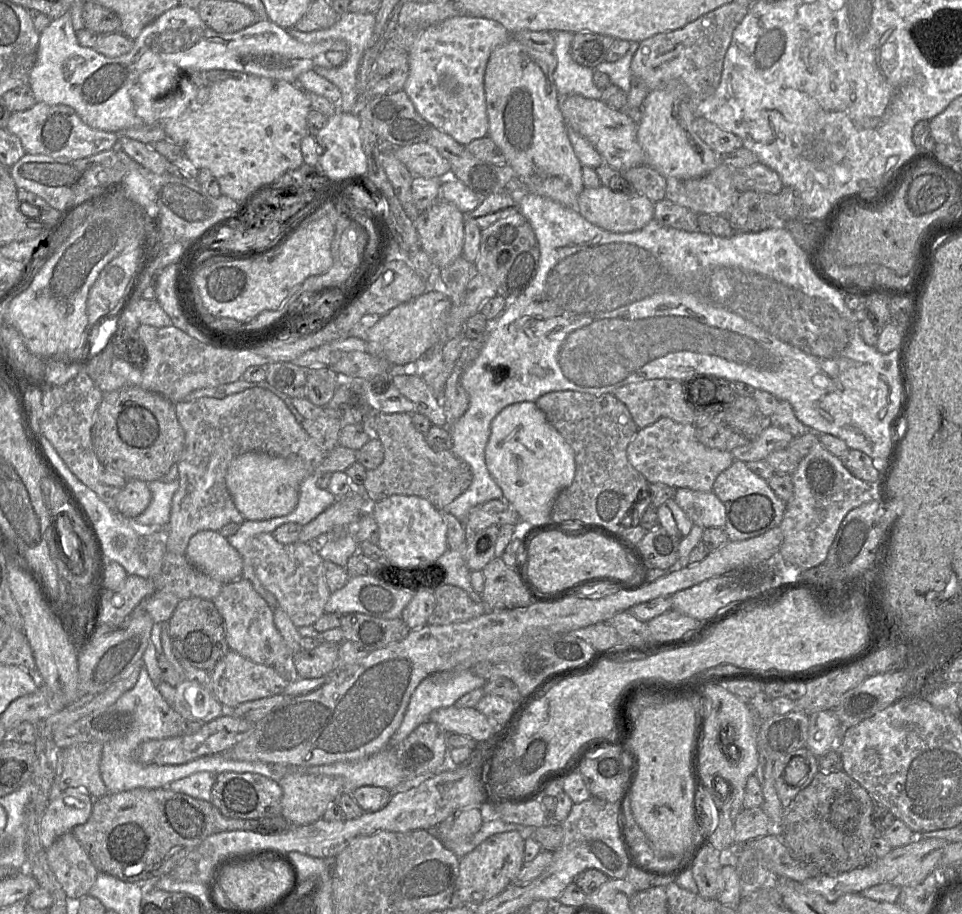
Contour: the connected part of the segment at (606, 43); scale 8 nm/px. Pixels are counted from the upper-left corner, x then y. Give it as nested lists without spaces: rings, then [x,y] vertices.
[[[589,31],[573,33],[570,48],[571,57],[576,63],[594,69],[605,61],[615,40],[612,36]]]

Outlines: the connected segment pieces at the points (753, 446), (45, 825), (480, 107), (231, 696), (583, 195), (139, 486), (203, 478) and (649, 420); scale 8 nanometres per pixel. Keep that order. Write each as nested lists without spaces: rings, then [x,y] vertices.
[[[767,426],[753,441],[731,451],[734,460],[752,462],[765,460],[774,451],[786,449],[794,436],[775,426]]]
[[[83,789],[57,791],[42,815],[39,837],[47,850],[57,838],[82,825],[91,816],[95,799]]]
[[[469,14],[451,16],[423,28],[408,50],[409,73],[403,90],[416,111],[431,126],[450,135],[462,145],[488,135],[484,74],[491,52],[512,37],[499,22]]]
[[[228,650],[209,673],[211,691],[226,710],[248,701],[282,694],[290,681],[273,668],[257,664],[232,650]]]
[[[604,185],[596,188],[584,187],[580,193],[576,209],[590,223],[610,232],[626,233],[643,228],[654,219],[654,204],[647,197],[631,190],[628,186],[614,191]]]
[[[127,480],[117,497],[117,511],[128,518],[136,518],[143,513],[151,502],[148,484],[142,480]]]
[[[260,388],[247,389],[223,399],[203,397],[175,404],[176,414],[185,432],[185,444],[178,461],[179,488],[172,497],[170,519],[164,528],[166,550],[185,555],[190,538],[199,531],[219,531],[229,523],[242,524],[245,519],[236,508],[226,486],[226,473],[232,460],[247,452],[264,452],[272,457],[301,458],[313,471],[323,461],[324,452],[275,393]]]
[[[652,379],[631,383],[617,388],[614,396],[629,410],[635,424],[643,429],[661,418],[669,418],[680,424],[692,424],[695,412],[687,405],[683,385],[674,379]]]

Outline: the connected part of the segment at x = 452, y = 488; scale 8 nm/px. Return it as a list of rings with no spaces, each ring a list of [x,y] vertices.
[[[375,413],[374,431],[384,449],[383,462],[373,470],[367,470],[362,492],[369,504],[379,502],[391,495],[414,495],[429,501],[439,511],[464,493],[472,483],[469,465],[451,450],[434,450],[412,423],[412,414]]]

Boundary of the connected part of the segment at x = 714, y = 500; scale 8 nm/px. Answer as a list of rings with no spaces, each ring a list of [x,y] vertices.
[[[677,488],[673,499],[693,525],[703,529],[725,527],[725,506],[714,492]]]

